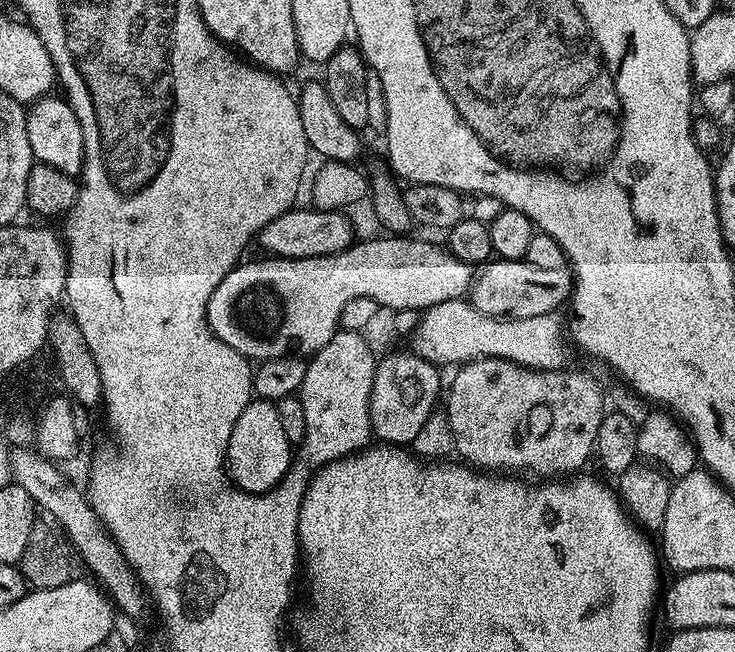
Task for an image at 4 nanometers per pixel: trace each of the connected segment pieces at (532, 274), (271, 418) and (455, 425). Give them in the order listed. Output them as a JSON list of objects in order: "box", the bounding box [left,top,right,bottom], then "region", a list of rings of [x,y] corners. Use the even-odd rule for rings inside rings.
[{"box":[468,260,572,319],"region":[[[525,260],[489,261],[473,279],[468,300],[482,314],[503,319],[522,319],[558,312],[561,305],[571,299],[572,271],[569,267],[562,270],[543,270],[532,266]]]},{"box":[226,398,294,493],"region":[[[254,398],[235,423],[234,432],[228,443],[226,457],[233,483],[244,492],[264,493],[279,487],[291,471],[294,462],[292,442],[286,438],[282,420],[275,403],[271,400]]]},{"box":[446,357,606,478],"region":[[[486,357],[484,360],[474,360],[459,365],[455,369],[456,377],[452,385],[446,388],[446,415],[450,422],[450,430],[454,434],[456,452],[463,463],[489,474],[527,474],[532,478],[568,478],[579,473],[580,468],[589,459],[593,459],[596,451],[596,439],[598,438],[598,426],[606,415],[604,408],[604,392],[600,384],[588,372],[570,372],[571,370],[544,372],[538,369],[523,368],[512,361],[499,360],[494,357]]]}]

